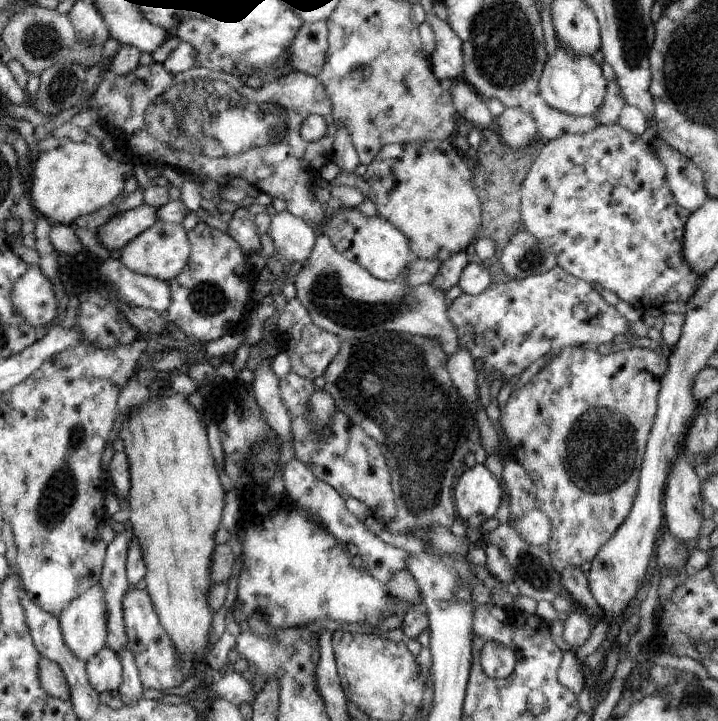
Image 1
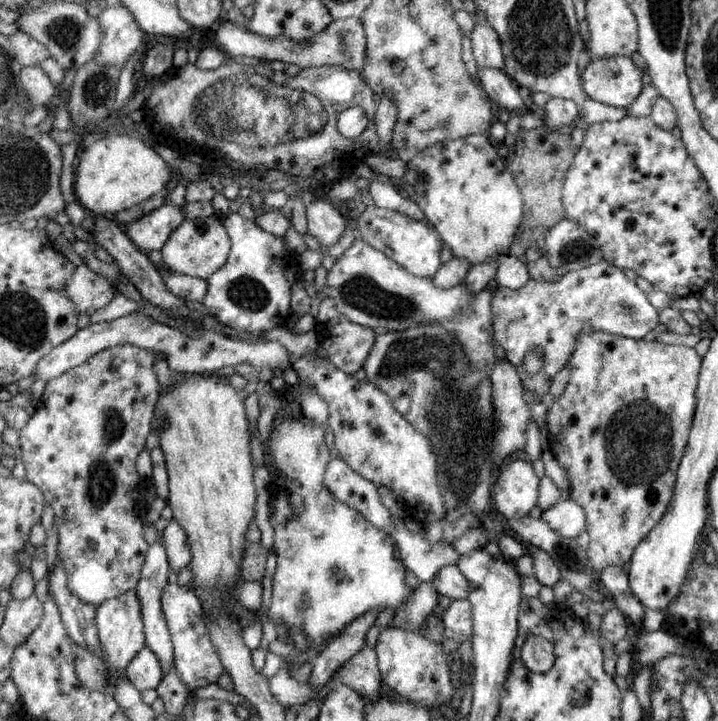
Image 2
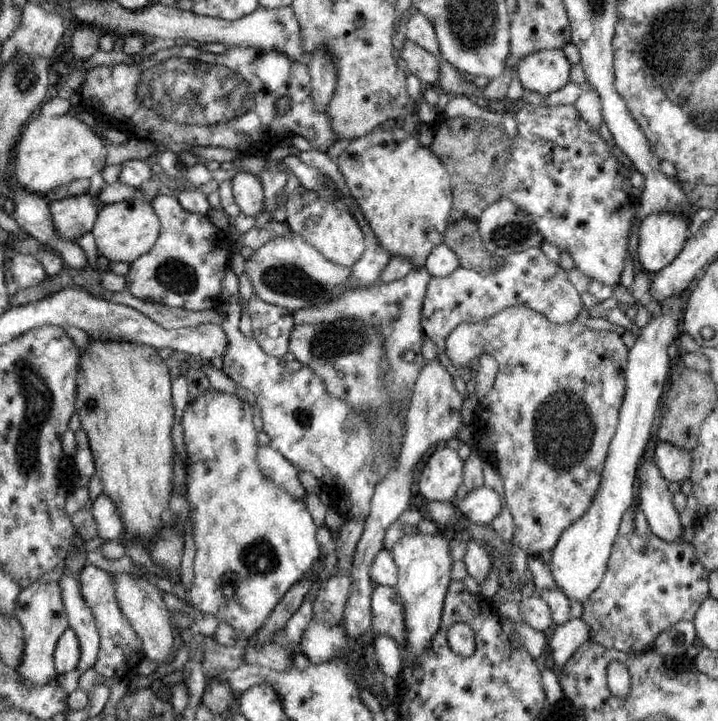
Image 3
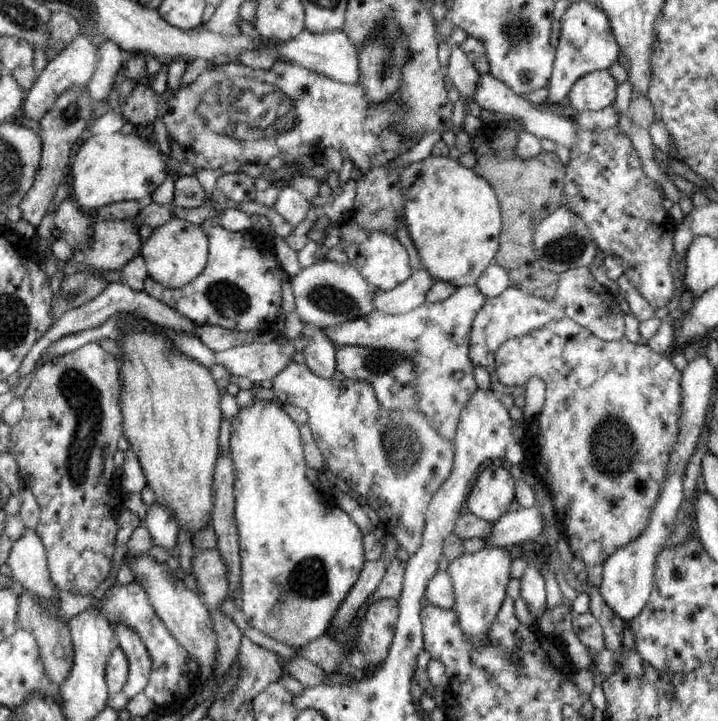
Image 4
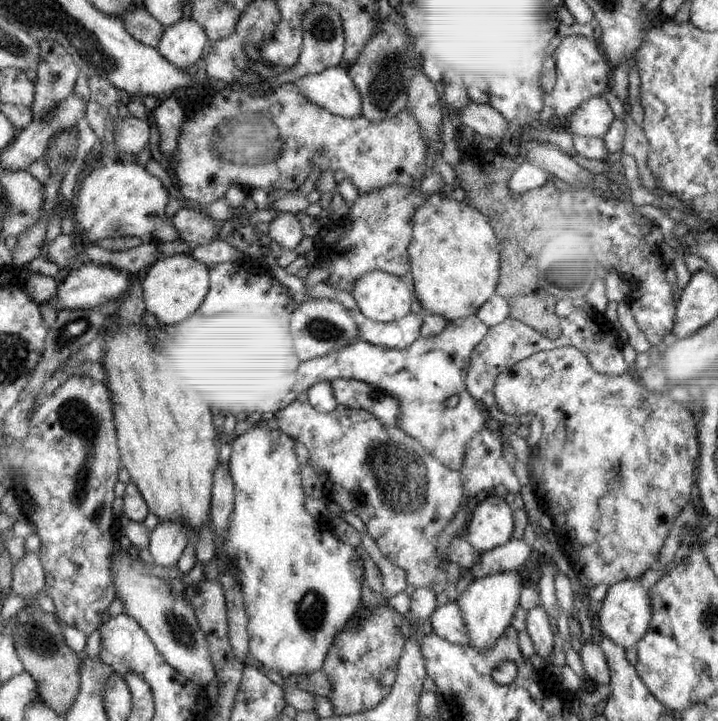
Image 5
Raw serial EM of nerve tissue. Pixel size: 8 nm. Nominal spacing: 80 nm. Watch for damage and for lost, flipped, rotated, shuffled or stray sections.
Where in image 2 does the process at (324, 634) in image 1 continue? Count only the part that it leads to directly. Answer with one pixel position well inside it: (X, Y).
(361, 673)

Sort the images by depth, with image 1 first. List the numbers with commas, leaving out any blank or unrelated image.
1, 2, 3, 4, 5

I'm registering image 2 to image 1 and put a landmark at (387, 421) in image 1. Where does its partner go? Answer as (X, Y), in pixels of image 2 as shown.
(427, 417)

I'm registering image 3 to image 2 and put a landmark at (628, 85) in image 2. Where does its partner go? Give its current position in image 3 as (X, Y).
(558, 73)

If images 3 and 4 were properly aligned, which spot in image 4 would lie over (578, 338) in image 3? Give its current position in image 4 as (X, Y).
(628, 356)

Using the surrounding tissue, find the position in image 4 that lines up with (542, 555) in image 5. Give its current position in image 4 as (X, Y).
(539, 525)

